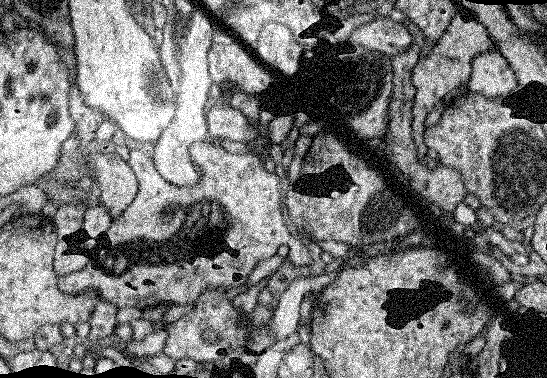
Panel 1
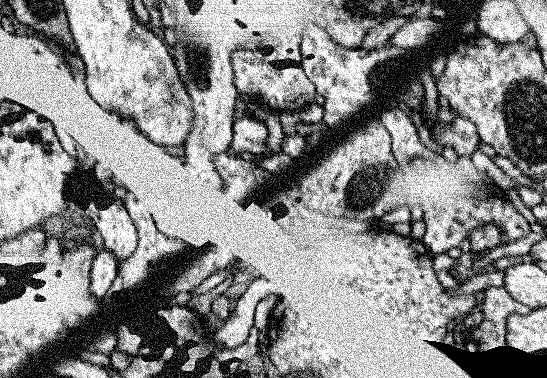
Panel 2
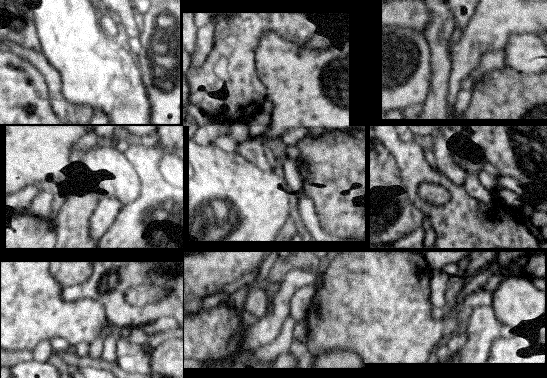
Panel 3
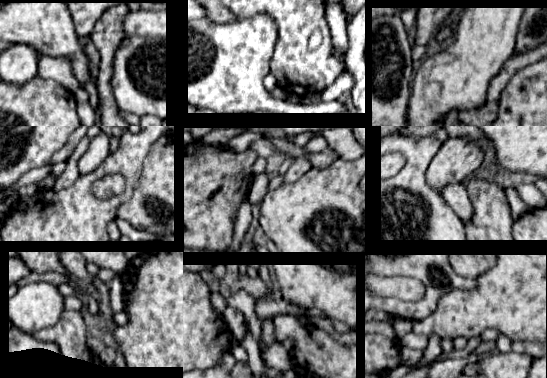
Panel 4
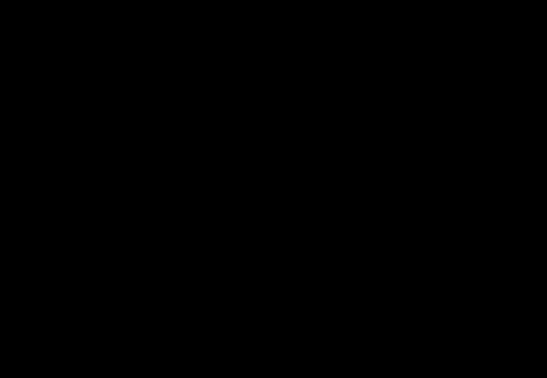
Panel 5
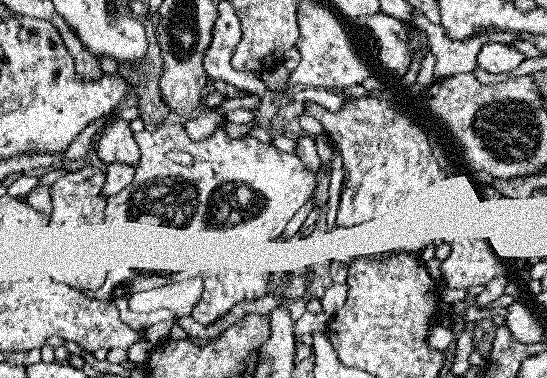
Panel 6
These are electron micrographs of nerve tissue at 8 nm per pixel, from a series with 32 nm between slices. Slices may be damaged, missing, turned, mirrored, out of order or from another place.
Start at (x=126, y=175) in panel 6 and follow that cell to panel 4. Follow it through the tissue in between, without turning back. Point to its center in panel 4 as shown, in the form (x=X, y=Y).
(x=454, y=195)

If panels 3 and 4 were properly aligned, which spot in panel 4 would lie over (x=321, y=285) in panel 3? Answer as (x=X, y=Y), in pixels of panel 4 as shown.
(x=218, y=308)

